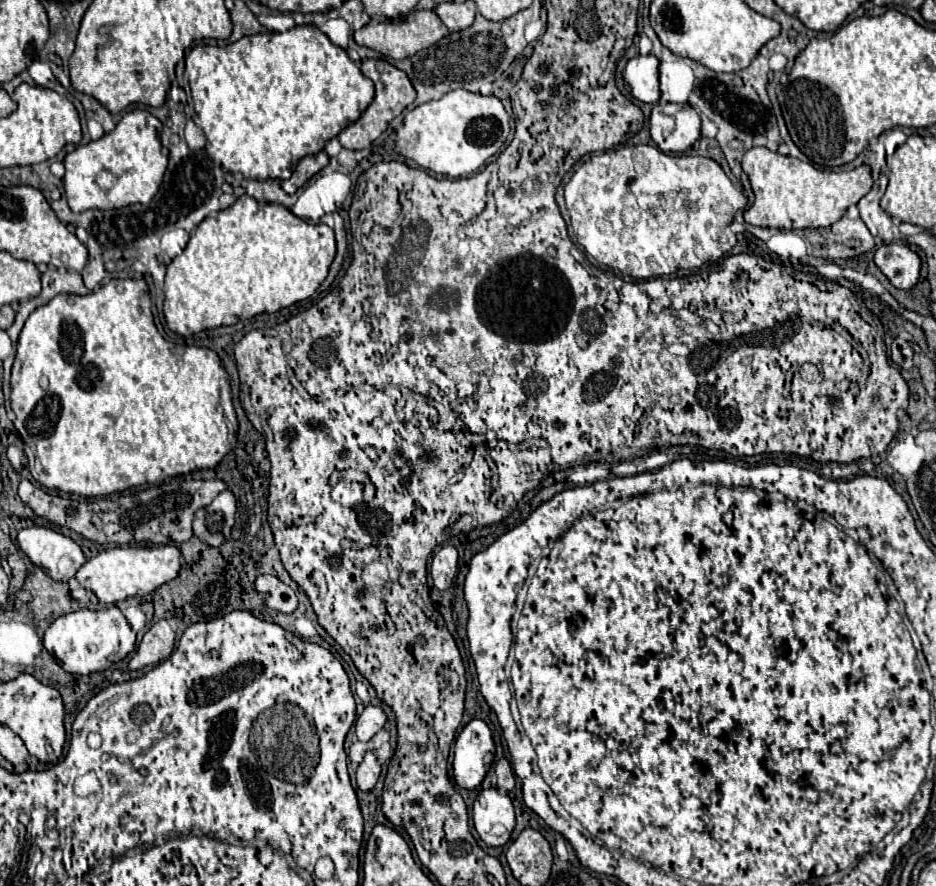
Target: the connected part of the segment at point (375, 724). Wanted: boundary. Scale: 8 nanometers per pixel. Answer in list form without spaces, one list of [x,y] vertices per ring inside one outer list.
[[[365,706],[365,710],[359,714],[357,722],[355,722],[355,728],[357,728],[357,738],[361,742],[367,742],[371,740],[371,736],[375,732],[379,732],[383,728],[383,724],[387,722],[387,716],[385,712],[379,708],[379,706]]]

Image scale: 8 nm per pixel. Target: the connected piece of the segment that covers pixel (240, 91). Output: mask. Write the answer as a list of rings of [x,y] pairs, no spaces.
[[[313,24],[295,26],[295,28],[291,28],[291,30],[283,32],[283,34],[265,32],[265,34],[255,34],[255,36],[243,36],[241,40],[237,40],[233,44],[227,44],[227,46],[207,46],[207,44],[201,44],[201,46],[195,46],[187,54],[185,64],[187,64],[185,66],[185,74],[189,78],[189,86],[191,86],[191,94],[193,94],[197,124],[201,126],[201,130],[203,130],[203,134],[207,138],[205,150],[209,152],[211,160],[219,162],[229,172],[239,172],[239,174],[243,174],[245,178],[251,178],[251,180],[269,180],[269,178],[273,178],[273,180],[287,180],[303,156],[313,156],[313,154],[321,152],[323,146],[331,138],[335,138],[343,128],[353,124],[363,114],[363,110],[371,104],[371,100],[373,100],[373,82],[361,74],[361,70],[349,60],[349,56],[347,56],[347,52],[343,48],[335,46]]]

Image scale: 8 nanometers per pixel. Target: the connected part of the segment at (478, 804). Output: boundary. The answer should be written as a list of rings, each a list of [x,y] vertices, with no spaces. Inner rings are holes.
[[[483,788],[473,804],[473,824],[487,846],[503,846],[515,828],[511,798],[499,788]]]

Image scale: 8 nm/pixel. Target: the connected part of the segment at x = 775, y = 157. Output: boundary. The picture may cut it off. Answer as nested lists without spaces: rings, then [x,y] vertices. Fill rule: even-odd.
[[[751,148],[741,160],[743,172],[749,176],[753,186],[755,202],[745,210],[745,222],[761,228],[825,228],[835,224],[847,210],[849,204],[857,204],[873,186],[871,170],[867,164],[847,170],[831,172],[817,170],[797,158],[781,156],[769,148]]]

